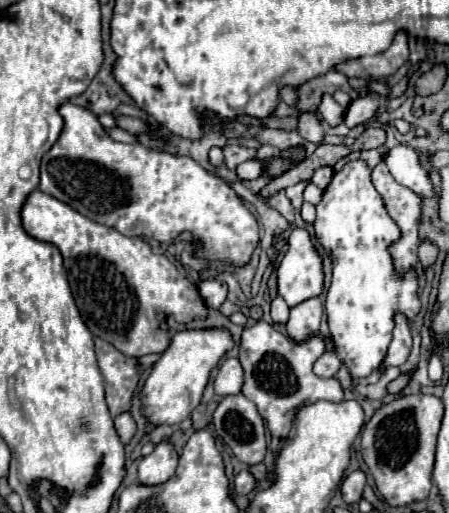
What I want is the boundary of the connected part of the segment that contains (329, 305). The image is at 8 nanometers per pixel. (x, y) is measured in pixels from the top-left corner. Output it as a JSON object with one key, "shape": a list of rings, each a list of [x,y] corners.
{"shape":[[[365,160],[347,162],[333,174],[323,198],[317,204],[315,240],[329,252],[333,262],[333,278],[327,292],[325,312],[335,342],[335,352],[349,368],[353,378],[365,378],[377,370],[391,344],[395,316],[403,314],[413,324],[421,312],[417,296],[419,274],[411,266],[401,274],[395,268],[389,248],[399,242],[401,228],[391,220],[383,196],[371,184],[371,168]]]}

